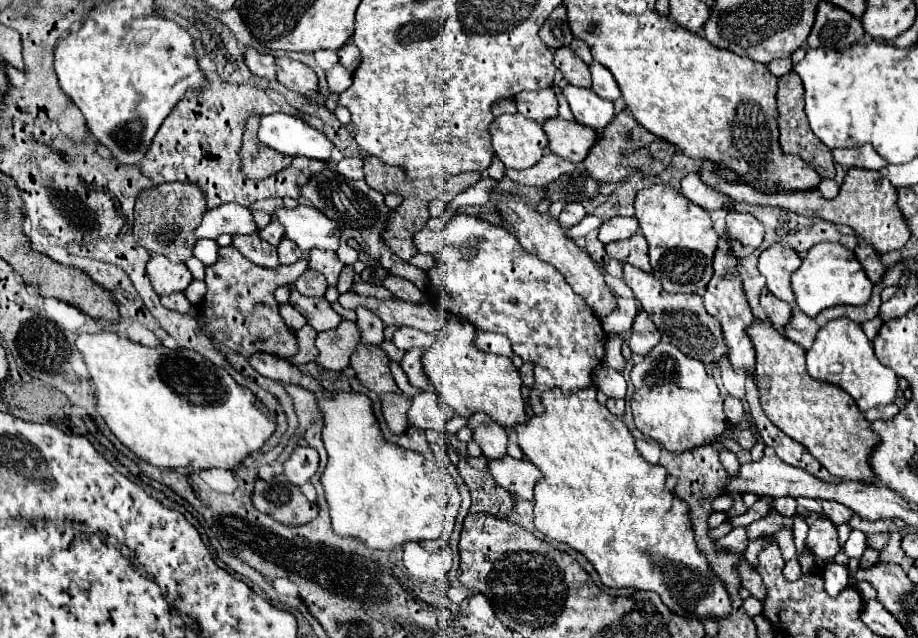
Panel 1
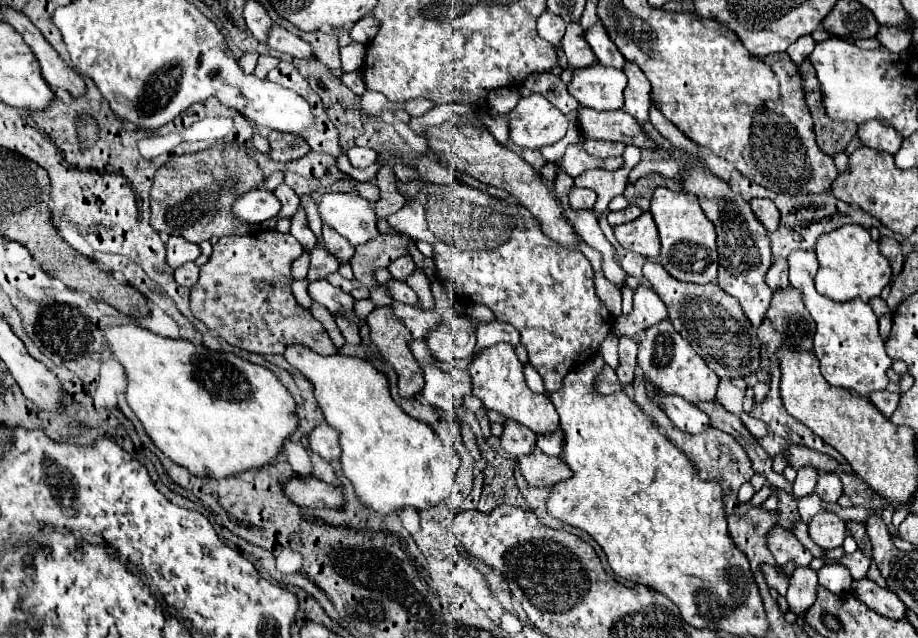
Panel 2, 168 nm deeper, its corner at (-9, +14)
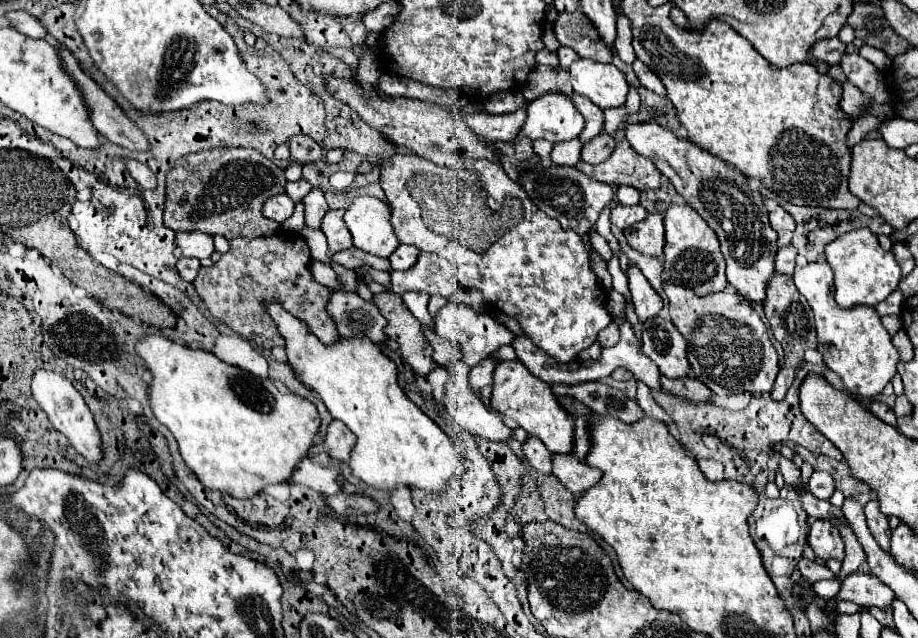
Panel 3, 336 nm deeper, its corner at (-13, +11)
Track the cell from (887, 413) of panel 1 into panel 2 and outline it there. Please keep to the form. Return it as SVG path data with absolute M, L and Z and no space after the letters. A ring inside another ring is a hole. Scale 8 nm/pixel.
M881 390L881 392L871 392L869 396L867 396L877 408L879 408L879 412L883 414L883 416L891 416L891 412L897 408L897 404L899 404L899 394L891 394L891 392L887 392L887 390Z

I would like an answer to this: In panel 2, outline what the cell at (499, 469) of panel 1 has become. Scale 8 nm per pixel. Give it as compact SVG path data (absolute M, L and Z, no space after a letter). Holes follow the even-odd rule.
M535 448L529 456L521 456L519 466L521 466L521 472L523 472L525 480L531 486L551 488L553 484L573 476L571 468L561 458L547 456L539 448Z

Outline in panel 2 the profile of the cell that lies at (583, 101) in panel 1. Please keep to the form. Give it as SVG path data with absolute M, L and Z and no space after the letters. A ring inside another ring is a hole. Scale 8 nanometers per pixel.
M593 64L589 68L573 68L573 78L567 86L569 94L587 108L621 110L627 76L619 68Z

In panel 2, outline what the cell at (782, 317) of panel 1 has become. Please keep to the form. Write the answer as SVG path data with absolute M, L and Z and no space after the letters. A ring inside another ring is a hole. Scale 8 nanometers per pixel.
M781 258L781 260L771 264L771 268L767 272L767 284L769 284L771 290L779 290L779 288L787 288L789 286L787 270L789 270L789 264L787 264L785 258Z

